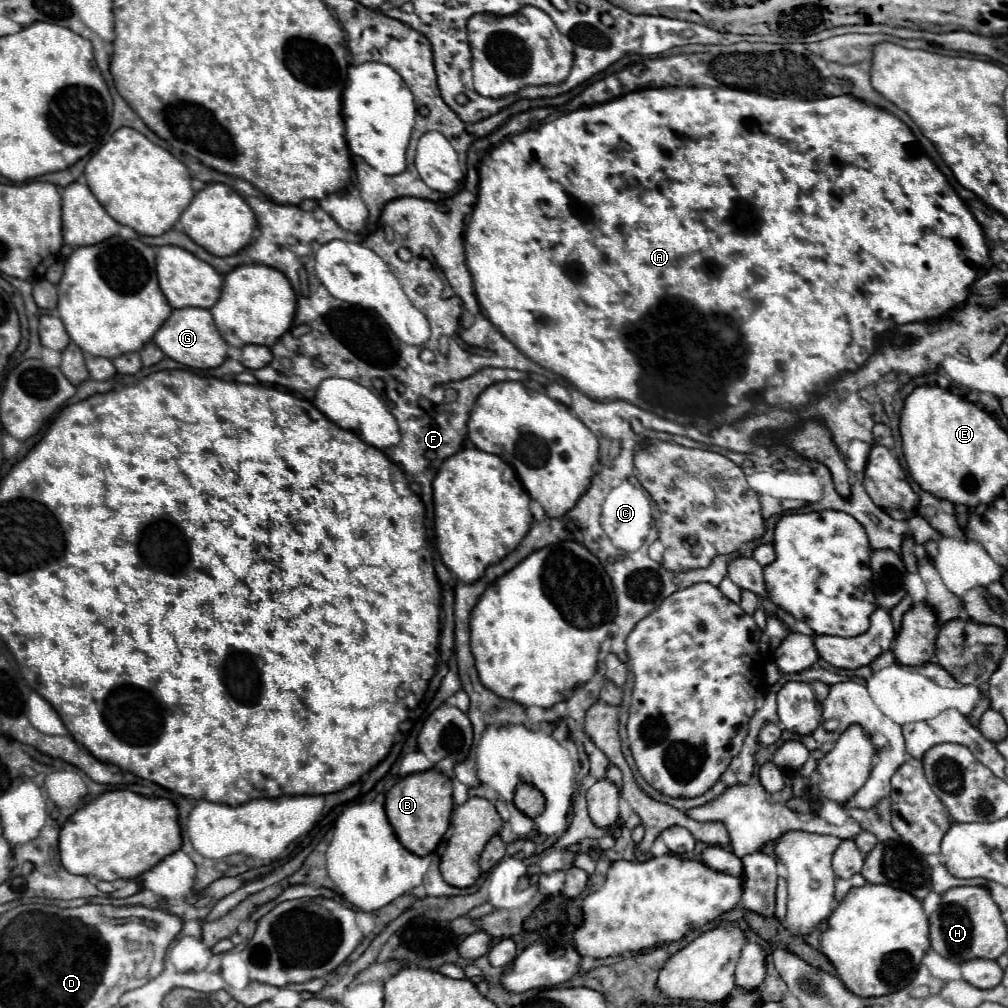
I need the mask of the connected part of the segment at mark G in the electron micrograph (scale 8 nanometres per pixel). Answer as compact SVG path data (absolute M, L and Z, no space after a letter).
M179 308L165 320L165 324L155 332L153 342L175 362L185 364L189 368L207 370L217 368L227 358L227 342L219 334L213 316L205 308Z

